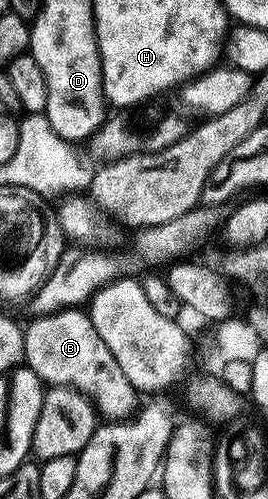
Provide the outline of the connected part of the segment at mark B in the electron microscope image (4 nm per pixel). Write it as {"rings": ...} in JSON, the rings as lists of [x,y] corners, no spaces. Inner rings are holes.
{"rings":[[[83,308],[57,309],[55,313],[42,313],[33,318],[29,325],[23,326],[24,361],[41,381],[49,386],[66,385],[87,394],[108,419],[127,419],[137,412],[138,390],[122,375],[118,359],[110,355],[110,347],[102,343],[102,335],[98,335],[91,316]]]}

